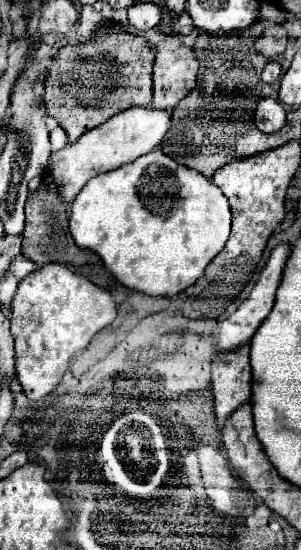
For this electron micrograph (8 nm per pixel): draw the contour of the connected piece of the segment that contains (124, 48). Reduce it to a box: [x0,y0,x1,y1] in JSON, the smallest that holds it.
[46,33,154,139]

